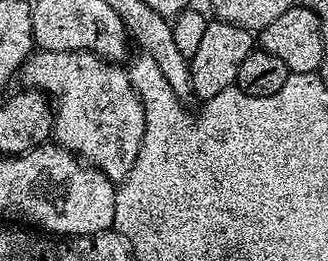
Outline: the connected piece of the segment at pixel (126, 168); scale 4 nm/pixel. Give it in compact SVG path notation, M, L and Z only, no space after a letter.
M42 50L29 55L26 62L21 65L19 78L20 81L25 81L26 87L40 90L55 103L53 134L60 145L73 151L88 165L102 170L114 184L124 182L139 156L139 148L143 144L145 131L143 104L135 88L131 88L129 72L124 65L109 62L105 58L87 53L86 50L72 50L71 52Z

